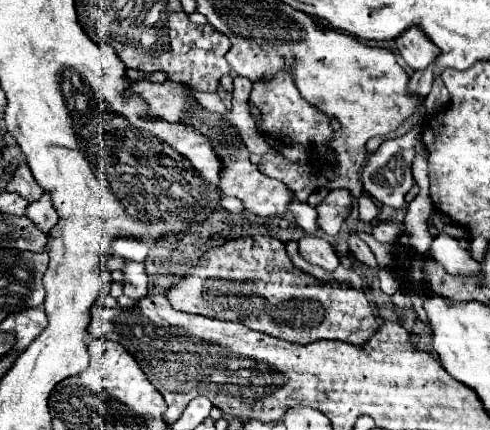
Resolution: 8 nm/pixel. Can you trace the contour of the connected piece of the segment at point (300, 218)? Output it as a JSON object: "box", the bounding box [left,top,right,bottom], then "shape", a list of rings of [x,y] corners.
{"box":[290,199,318,235],"shape":[[[294,199],[294,203],[290,203],[290,211],[296,219],[296,225],[300,229],[304,229],[308,235],[316,235],[318,233],[318,213],[316,209],[312,209],[308,203],[300,203]]]}

